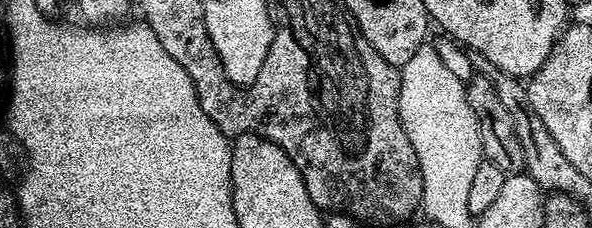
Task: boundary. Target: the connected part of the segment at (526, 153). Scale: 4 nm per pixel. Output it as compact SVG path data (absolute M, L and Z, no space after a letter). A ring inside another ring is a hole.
M501 69L491 71L487 79L493 85L493 89L497 89L497 97L501 97L505 109L509 109L509 117L513 117L513 129L517 129L517 137L521 141L526 174L531 175L533 181L537 181L537 185L542 187L544 192L563 191L567 195L574 194L576 192L574 183L564 181L564 179L573 179L576 176L573 165L569 165L569 157L561 153L561 145L557 145L557 141L549 137L549 129L545 129L541 117L537 117L531 111L526 86L514 75L505 73Z

